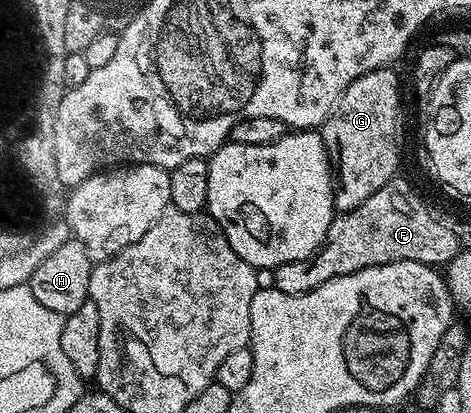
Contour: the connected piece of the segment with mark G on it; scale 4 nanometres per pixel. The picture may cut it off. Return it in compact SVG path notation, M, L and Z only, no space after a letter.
M386 67L359 75L359 79L343 91L324 125L320 126L325 149L335 162L335 177L339 184L333 194L333 203L340 212L359 207L359 203L371 199L379 187L398 176L405 121L401 118L401 81L395 70Z

